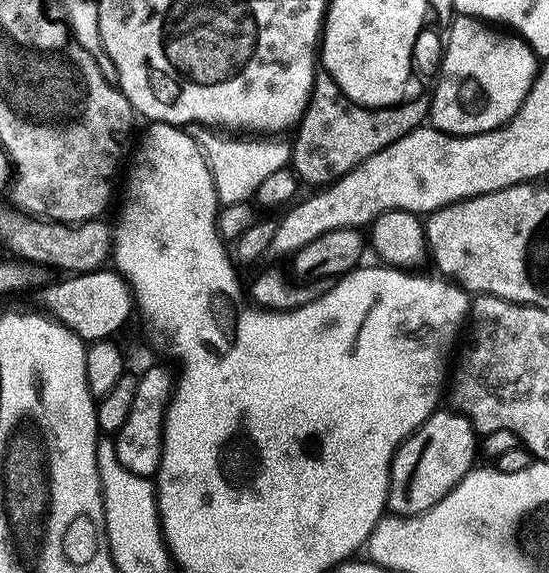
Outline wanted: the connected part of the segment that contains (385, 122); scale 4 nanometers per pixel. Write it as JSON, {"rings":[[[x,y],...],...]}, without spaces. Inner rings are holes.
{"rings":[[[321,50],[318,70],[313,96],[298,125],[291,151],[294,174],[301,183],[314,186],[312,188],[331,185],[343,178],[372,156],[387,150],[396,140],[403,139],[412,131],[423,127],[431,113],[431,95],[424,94],[424,86],[418,81],[414,70],[406,76],[401,98],[385,105],[351,100],[350,94],[346,94],[342,83],[338,82],[330,66],[327,66],[326,54]]]}

